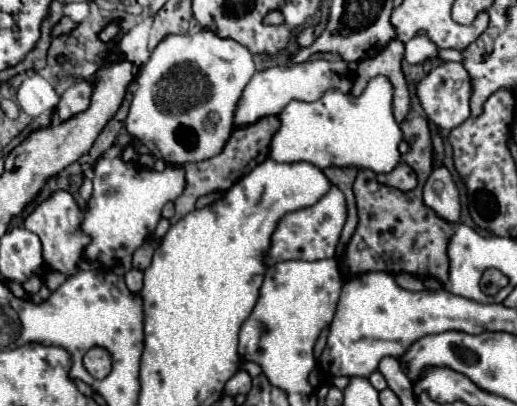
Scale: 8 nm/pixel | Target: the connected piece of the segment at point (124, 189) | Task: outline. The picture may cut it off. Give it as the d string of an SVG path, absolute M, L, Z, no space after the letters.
M101 158L95 164L93 196L83 218L83 232L91 236L91 244L85 248L85 258L99 262L117 262L113 272L125 274L131 270L133 252L149 238L161 220L161 210L167 202L175 200L183 192L183 170L167 166L163 172L145 170L137 164L117 158Z

